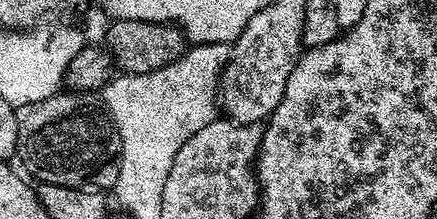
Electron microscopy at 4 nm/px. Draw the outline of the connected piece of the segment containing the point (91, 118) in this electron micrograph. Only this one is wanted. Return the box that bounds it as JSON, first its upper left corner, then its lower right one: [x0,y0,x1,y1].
[16,93,122,189]

